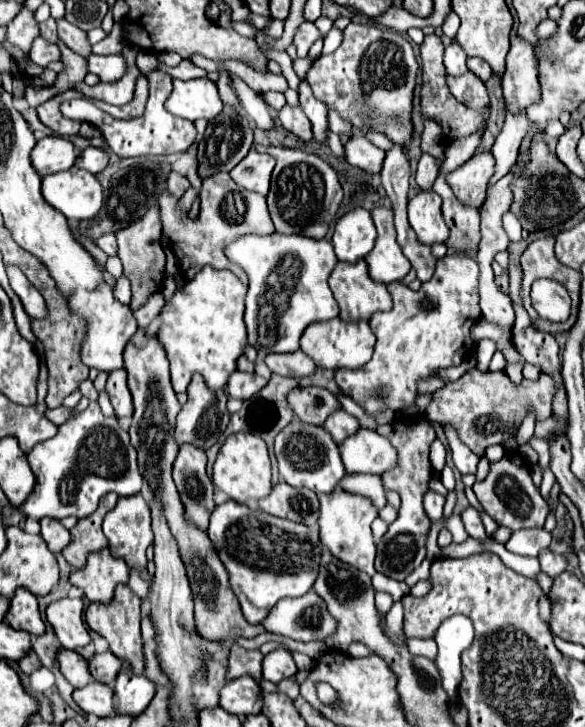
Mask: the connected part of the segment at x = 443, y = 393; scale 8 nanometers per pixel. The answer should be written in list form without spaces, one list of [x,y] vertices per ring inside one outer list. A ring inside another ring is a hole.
[[[478,369],[466,371],[458,381],[446,383],[442,389],[432,393],[432,401],[426,407],[426,417],[430,423],[450,425],[460,441],[470,447],[476,455],[484,455],[484,449],[496,443],[504,443],[504,437],[512,433],[512,429],[524,419],[526,407],[532,405],[536,411],[536,419],[546,419],[552,415],[552,399],[556,395],[556,383],[550,375],[544,375],[538,381],[524,379],[520,385],[514,385],[506,373],[486,373],[482,375]]]

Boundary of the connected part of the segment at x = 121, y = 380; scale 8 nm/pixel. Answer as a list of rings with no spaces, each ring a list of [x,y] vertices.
[[[118,369],[118,371],[108,375],[106,393],[110,397],[110,403],[112,403],[118,419],[132,415],[132,411],[134,411],[134,407],[132,407],[132,395],[130,395],[128,385],[126,385],[126,371],[124,369]]]

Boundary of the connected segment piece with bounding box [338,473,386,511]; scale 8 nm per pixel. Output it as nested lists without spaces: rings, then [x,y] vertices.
[[[344,475],[342,483],[338,483],[344,491],[354,493],[354,495],[362,495],[368,497],[374,507],[380,511],[386,505],[386,495],[384,495],[384,487],[380,481],[380,475]]]

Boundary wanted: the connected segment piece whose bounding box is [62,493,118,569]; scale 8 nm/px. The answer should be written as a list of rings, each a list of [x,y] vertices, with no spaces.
[[[108,493],[100,499],[100,505],[98,509],[80,519],[72,529],[70,529],[70,535],[72,535],[72,541],[70,545],[62,551],[64,559],[74,567],[74,569],[82,569],[86,565],[86,559],[90,553],[94,551],[102,551],[102,549],[108,549],[108,539],[106,535],[102,533],[102,519],[104,515],[116,505],[116,499],[118,495],[114,493]]]

